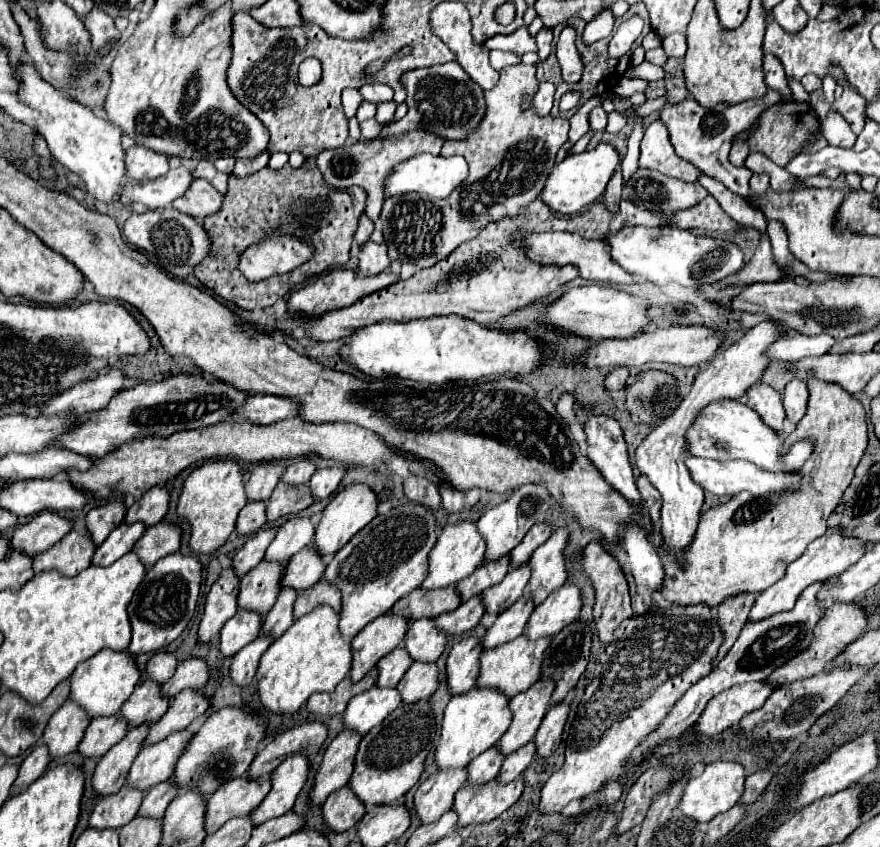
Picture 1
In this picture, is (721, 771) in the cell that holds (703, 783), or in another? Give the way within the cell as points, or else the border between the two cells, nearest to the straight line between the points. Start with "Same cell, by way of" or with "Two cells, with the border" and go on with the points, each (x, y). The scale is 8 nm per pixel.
Same cell, by way of (710, 773)

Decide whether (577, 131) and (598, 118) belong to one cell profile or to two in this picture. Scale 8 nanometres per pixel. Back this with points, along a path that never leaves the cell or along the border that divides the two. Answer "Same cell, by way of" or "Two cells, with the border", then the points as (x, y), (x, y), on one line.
Two cells, with the border (592, 132), (590, 128), (590, 123), (588, 121), (588, 116), (596, 106), (602, 105)

